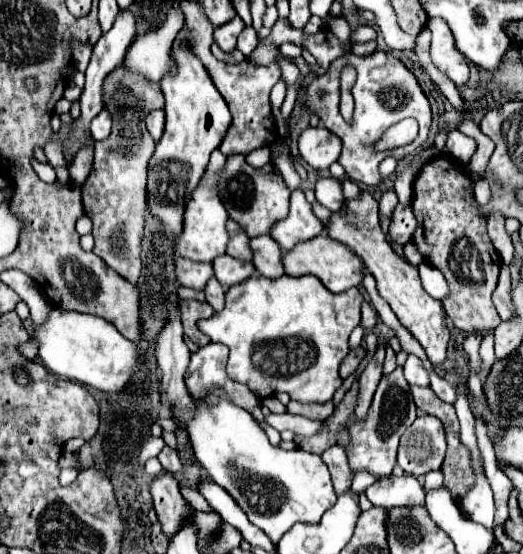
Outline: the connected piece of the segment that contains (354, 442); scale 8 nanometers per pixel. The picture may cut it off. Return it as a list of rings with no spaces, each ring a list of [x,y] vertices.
[[[397,367],[393,373],[385,375],[375,391],[369,415],[365,423],[349,423],[349,437],[351,437],[351,447],[349,447],[349,465],[359,471],[367,469],[375,477],[389,477],[395,465],[397,457],[397,445],[399,437],[403,431],[415,421],[415,403],[409,391],[409,383],[403,377],[403,369]]]

